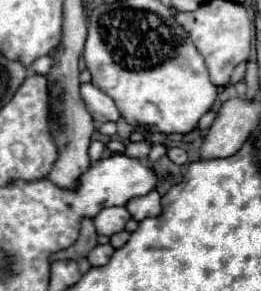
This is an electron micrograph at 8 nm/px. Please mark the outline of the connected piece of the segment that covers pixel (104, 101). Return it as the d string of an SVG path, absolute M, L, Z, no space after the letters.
M91 82L81 84L81 94L83 94L83 104L87 106L87 110L91 110L91 116L97 124L103 124L109 120L117 122L121 118L115 102L105 92L95 88Z

